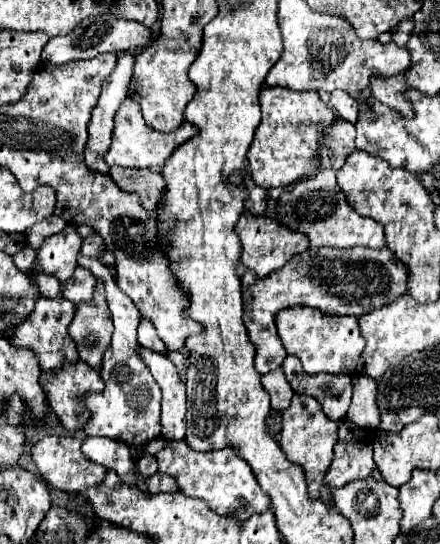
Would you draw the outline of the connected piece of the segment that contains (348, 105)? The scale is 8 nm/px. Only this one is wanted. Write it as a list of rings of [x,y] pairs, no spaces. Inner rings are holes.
[[[334,90],[330,96],[328,96],[328,104],[338,112],[340,118],[348,120],[354,124],[356,120],[356,114],[358,114],[358,104],[352,96],[348,96],[346,92],[342,90]]]

